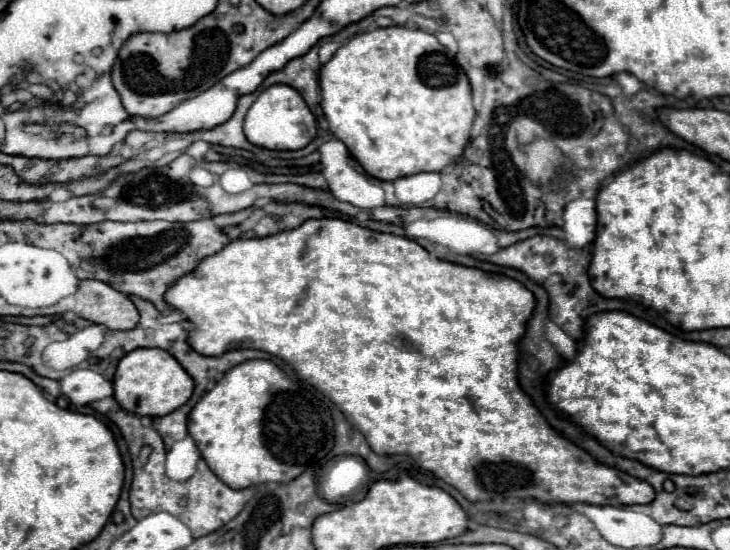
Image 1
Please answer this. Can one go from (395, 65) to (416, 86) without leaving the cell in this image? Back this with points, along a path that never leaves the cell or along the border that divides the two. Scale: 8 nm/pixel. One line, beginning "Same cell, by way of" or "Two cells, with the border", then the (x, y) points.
Same cell, by way of (411, 87)

